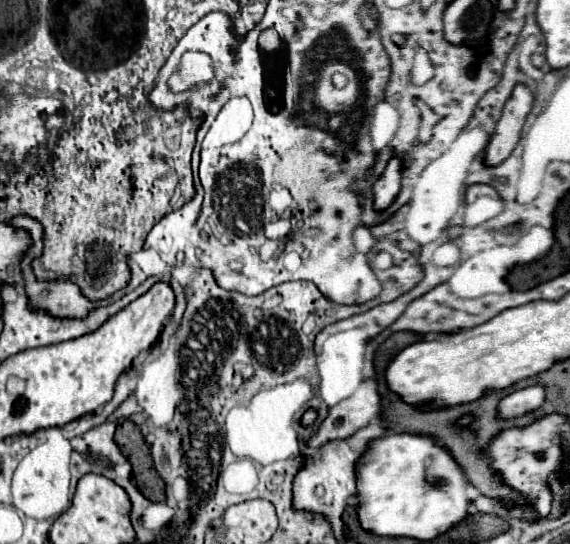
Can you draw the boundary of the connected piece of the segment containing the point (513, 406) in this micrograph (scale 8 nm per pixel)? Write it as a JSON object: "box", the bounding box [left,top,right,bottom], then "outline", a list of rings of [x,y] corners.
{"box":[496,387,532,419],"outline":[[[526,387],[502,397],[496,407],[496,413],[500,419],[512,419],[530,413],[530,407],[532,407],[532,387]]]}

